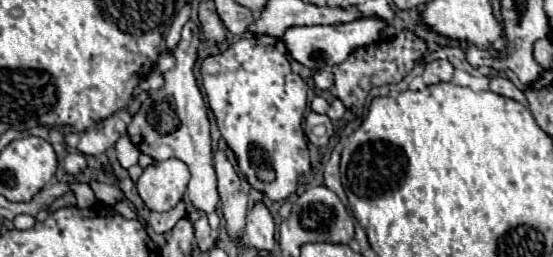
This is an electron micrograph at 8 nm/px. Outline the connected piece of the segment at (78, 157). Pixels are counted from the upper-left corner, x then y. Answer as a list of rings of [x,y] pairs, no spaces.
[[[70,153],[70,155],[66,155],[66,159],[64,159],[64,171],[68,175],[78,175],[78,173],[84,171],[84,167],[86,167],[86,159],[84,159],[82,153]]]

